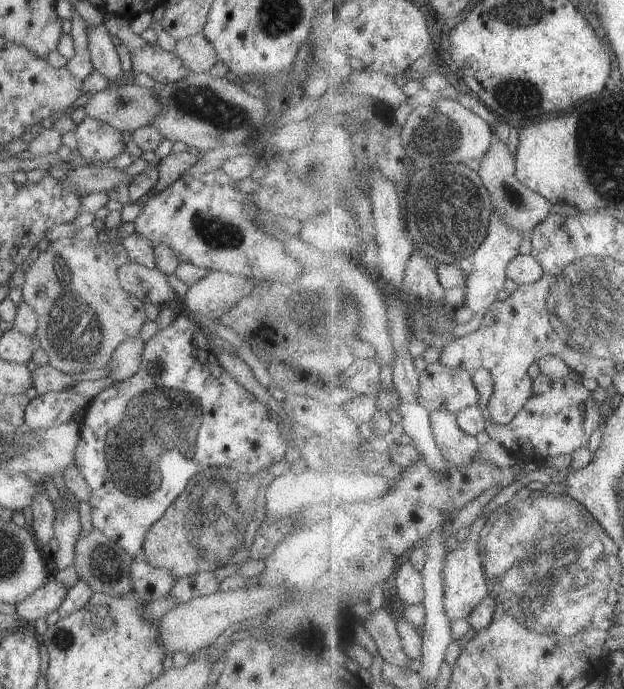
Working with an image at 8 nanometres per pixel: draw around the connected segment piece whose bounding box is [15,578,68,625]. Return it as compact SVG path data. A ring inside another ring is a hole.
M55 578L35 590L22 602L15 604L17 617L28 624L36 624L40 619L45 619L48 614L58 610L66 598L68 588L65 588Z

